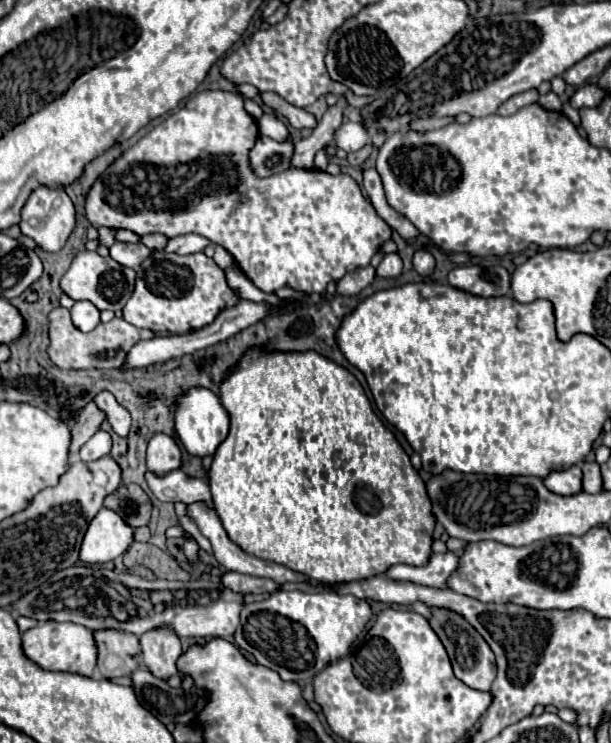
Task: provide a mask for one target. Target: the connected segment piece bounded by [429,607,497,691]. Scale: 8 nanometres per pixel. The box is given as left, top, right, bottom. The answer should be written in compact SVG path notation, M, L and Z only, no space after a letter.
M431 607L429 625L437 633L441 643L445 645L449 659L451 659L451 665L453 665L453 671L455 671L455 677L473 689L489 691L491 683L495 679L497 667L495 667L495 655L493 655L491 647L487 645L487 641L465 621L465 617L461 617L455 611L449 611L449 609Z

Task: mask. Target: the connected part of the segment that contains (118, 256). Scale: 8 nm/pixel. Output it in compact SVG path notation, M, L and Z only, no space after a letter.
M115 241L109 247L109 255L121 265L137 269L151 255L151 249L145 247L143 243L121 243L121 241Z

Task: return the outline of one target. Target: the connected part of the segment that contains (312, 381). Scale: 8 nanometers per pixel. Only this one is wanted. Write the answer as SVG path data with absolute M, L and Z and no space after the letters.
M249 347L239 363L229 369L227 377L221 381L219 387L221 403L229 413L231 425L225 441L217 447L213 455L213 463L209 469L209 487L213 495L213 505L221 517L221 523L229 535L229 539L239 545L245 553L255 555L265 561L273 561L279 565L287 565L289 569L307 573L309 579L321 583L335 583L335 581L359 581L379 573L385 573L391 565L407 563L407 565L423 565L431 555L431 533L435 527L435 517L431 515L431 501L425 491L425 483L421 481L419 473L411 467L407 453L397 443L395 435L381 423L381 419L373 413L371 403L355 379L345 367L333 363L331 359L315 353L315 351L267 351L265 347Z

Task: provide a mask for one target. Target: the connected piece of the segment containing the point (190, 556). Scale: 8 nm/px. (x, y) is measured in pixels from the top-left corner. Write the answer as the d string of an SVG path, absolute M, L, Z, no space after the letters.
M185 537L183 553L185 553L185 557L187 557L189 565L193 565L193 563L197 561L197 557L199 557L199 545L197 545L197 541L195 541L193 537Z

